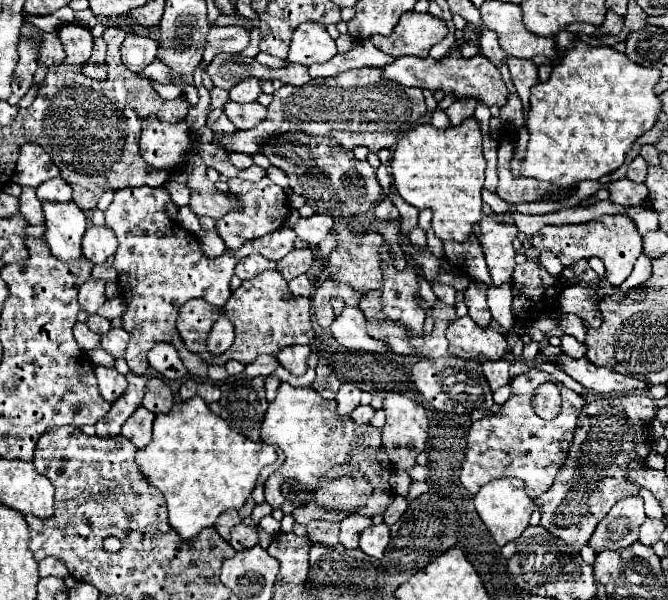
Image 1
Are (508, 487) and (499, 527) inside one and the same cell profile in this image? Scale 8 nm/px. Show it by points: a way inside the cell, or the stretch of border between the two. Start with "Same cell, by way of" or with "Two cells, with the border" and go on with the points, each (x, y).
Same cell, by way of (503, 507)

